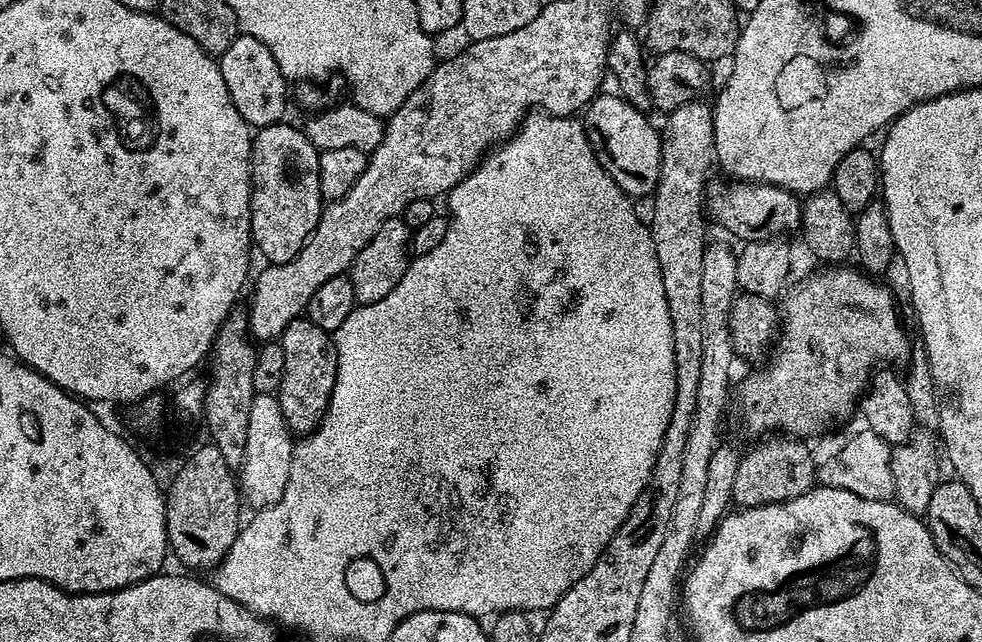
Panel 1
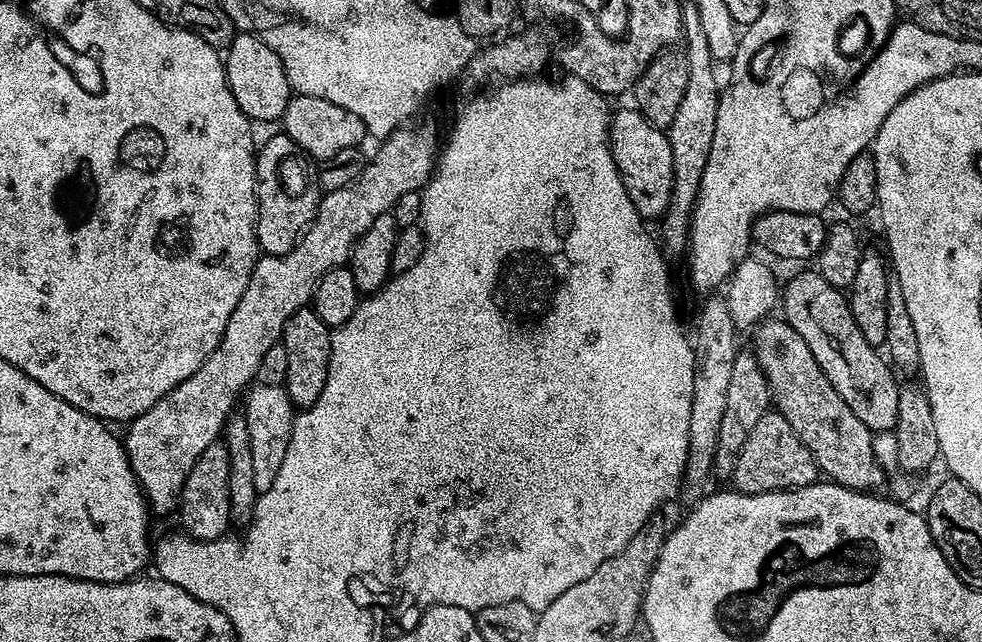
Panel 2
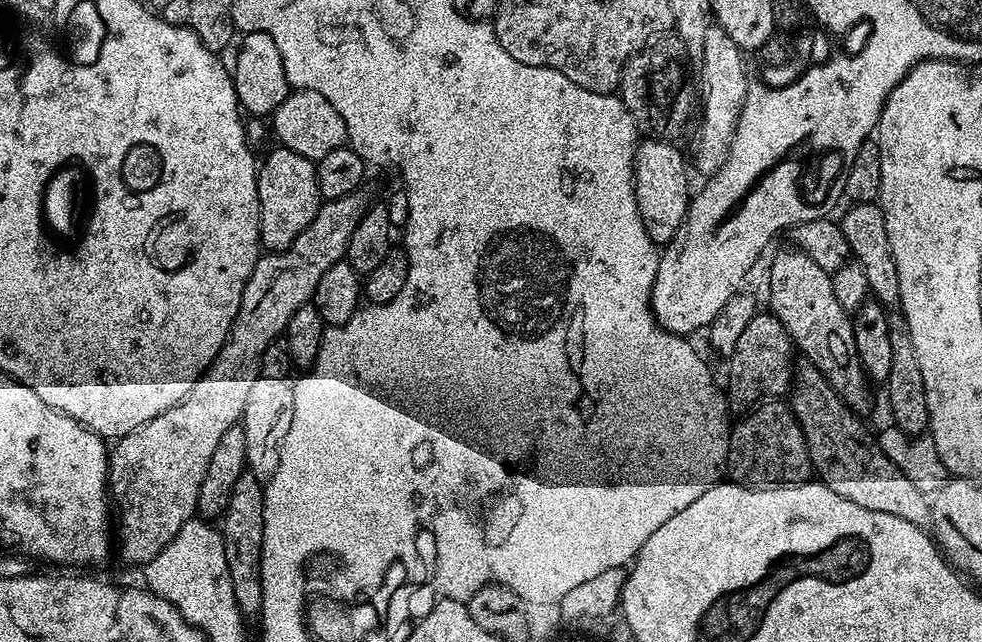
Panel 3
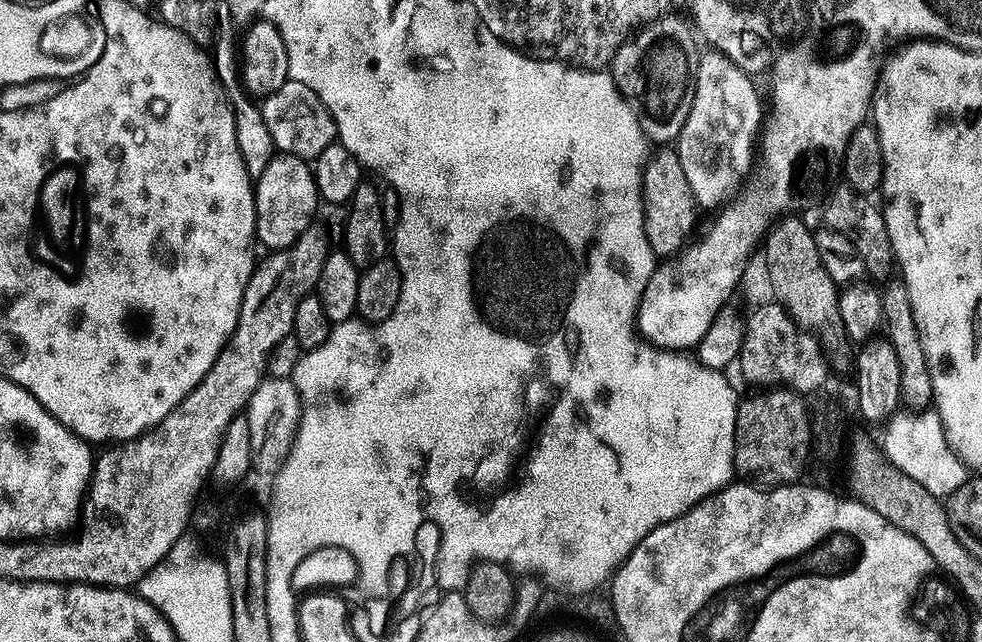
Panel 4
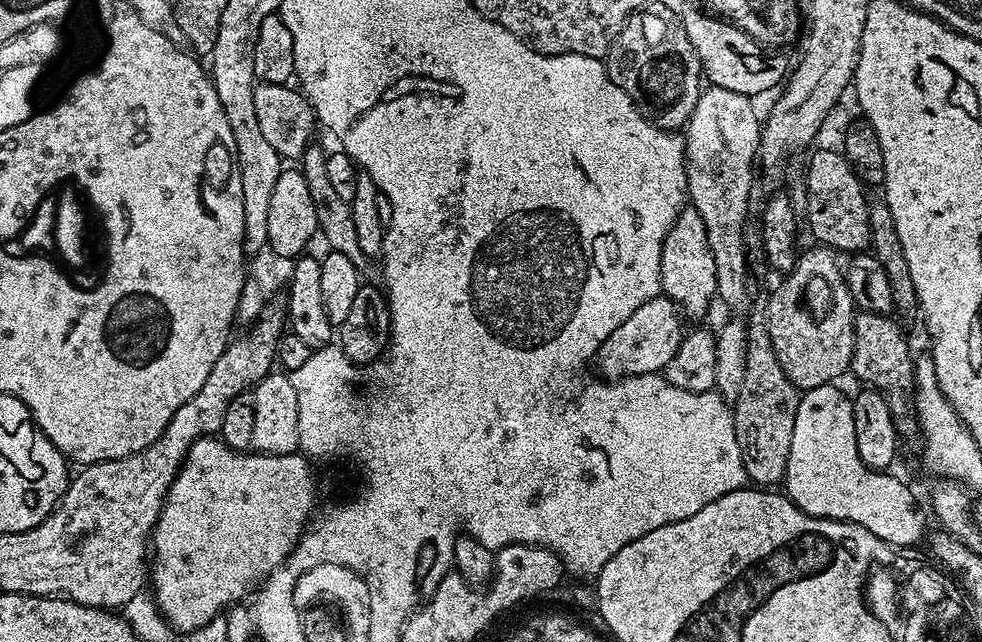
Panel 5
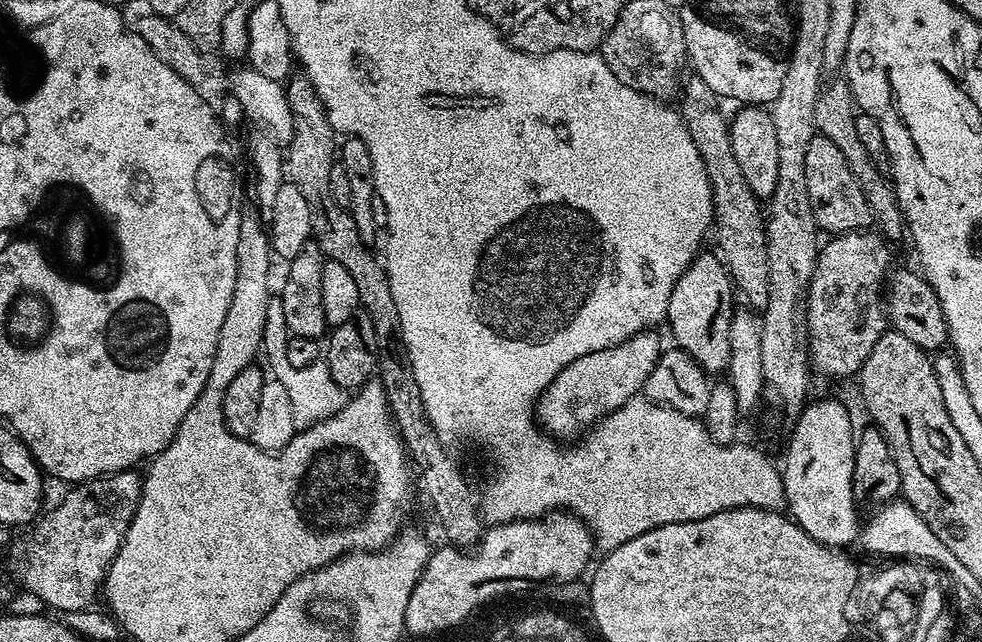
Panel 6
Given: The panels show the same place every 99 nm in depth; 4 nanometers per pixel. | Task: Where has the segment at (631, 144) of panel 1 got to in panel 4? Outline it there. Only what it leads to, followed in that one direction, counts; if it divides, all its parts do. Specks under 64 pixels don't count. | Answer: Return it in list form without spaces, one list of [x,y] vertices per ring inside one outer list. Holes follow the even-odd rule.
[[[660,150],[651,157],[644,177],[644,233],[657,258],[672,258],[685,247],[696,224],[698,205],[686,182],[682,162],[674,150]]]

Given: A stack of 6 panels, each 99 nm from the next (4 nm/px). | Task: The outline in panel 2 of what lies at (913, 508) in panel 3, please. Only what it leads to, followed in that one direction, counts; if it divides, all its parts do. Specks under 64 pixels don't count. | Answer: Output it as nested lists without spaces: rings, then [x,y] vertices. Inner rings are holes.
[[[765,318],[755,329],[756,341],[750,345],[760,369],[768,383],[771,403],[775,411],[790,422],[790,430],[810,450],[817,469],[824,472],[829,481],[844,488],[857,490],[876,490],[886,479],[886,473],[876,461],[872,438],[874,433],[863,424],[842,402],[838,390],[830,386],[830,378],[822,374],[806,338],[794,330],[783,318]]]

